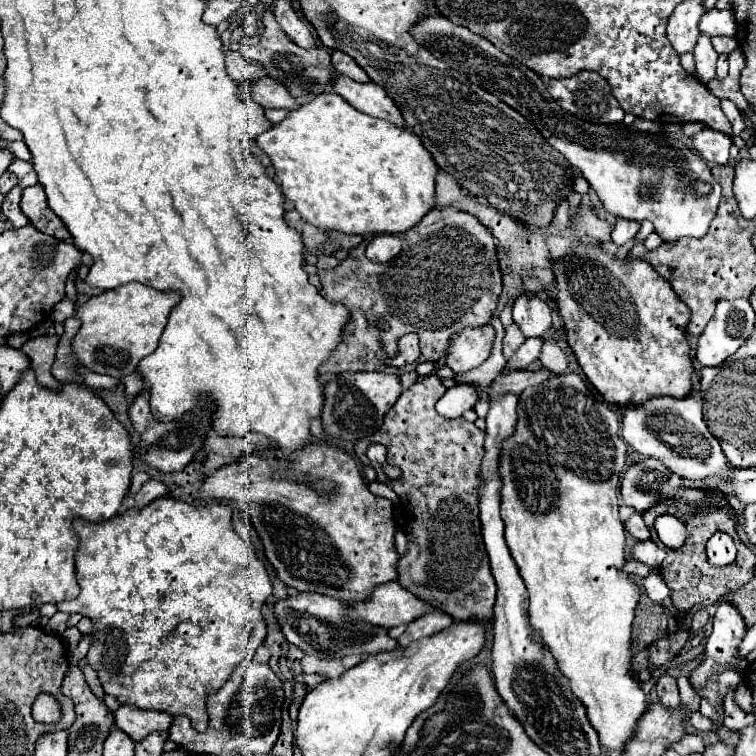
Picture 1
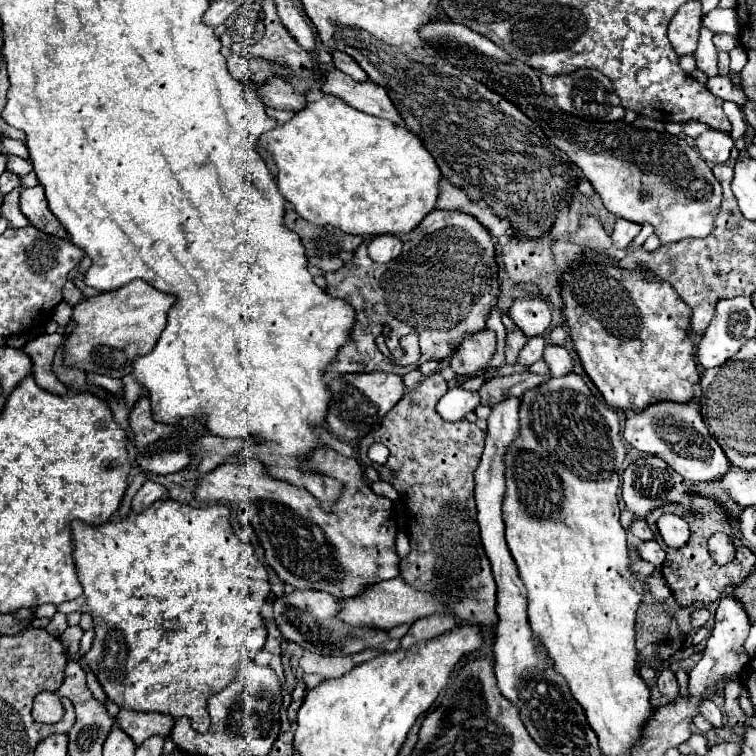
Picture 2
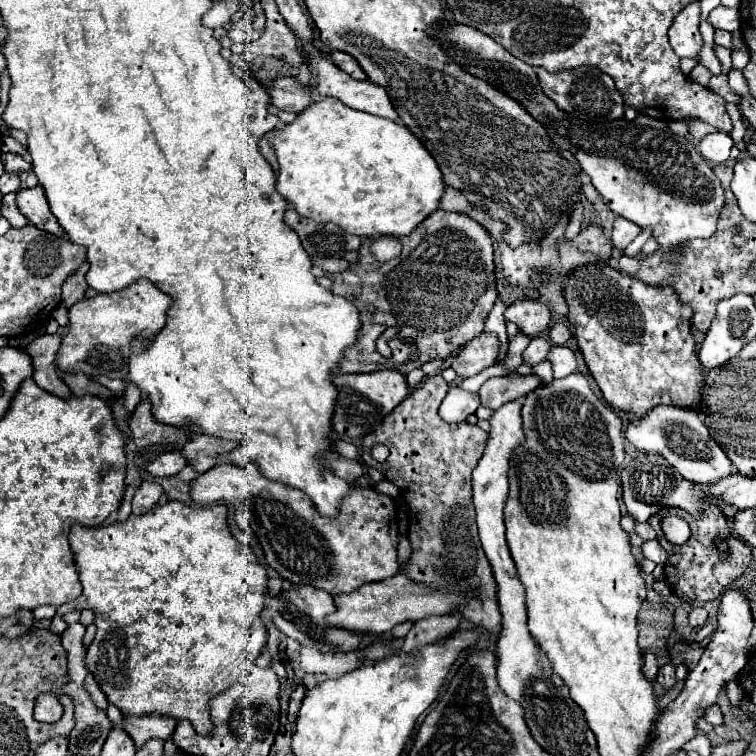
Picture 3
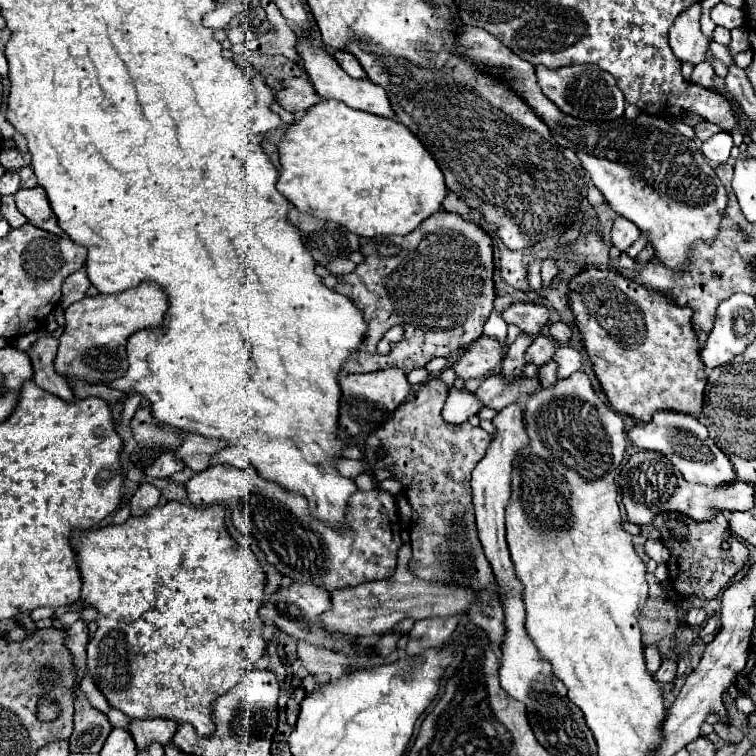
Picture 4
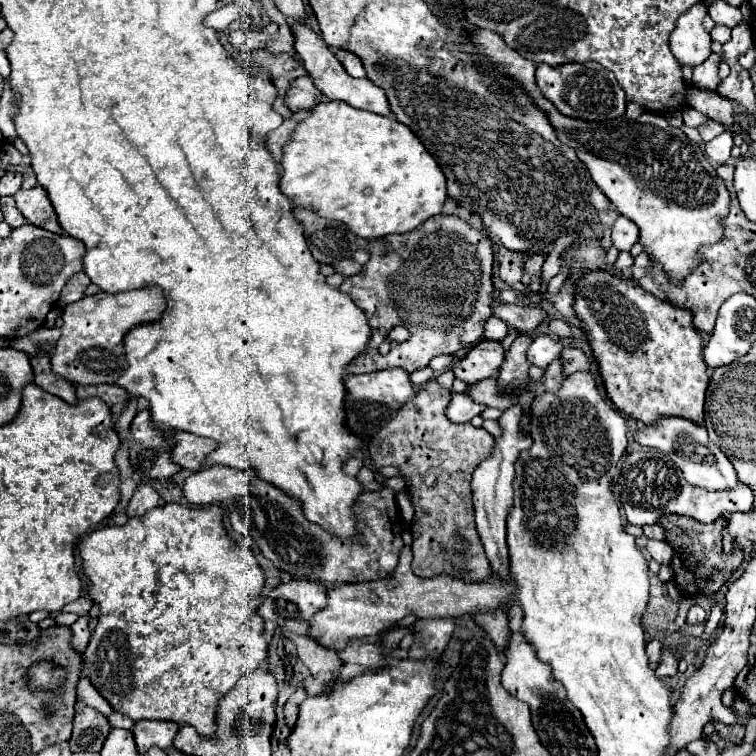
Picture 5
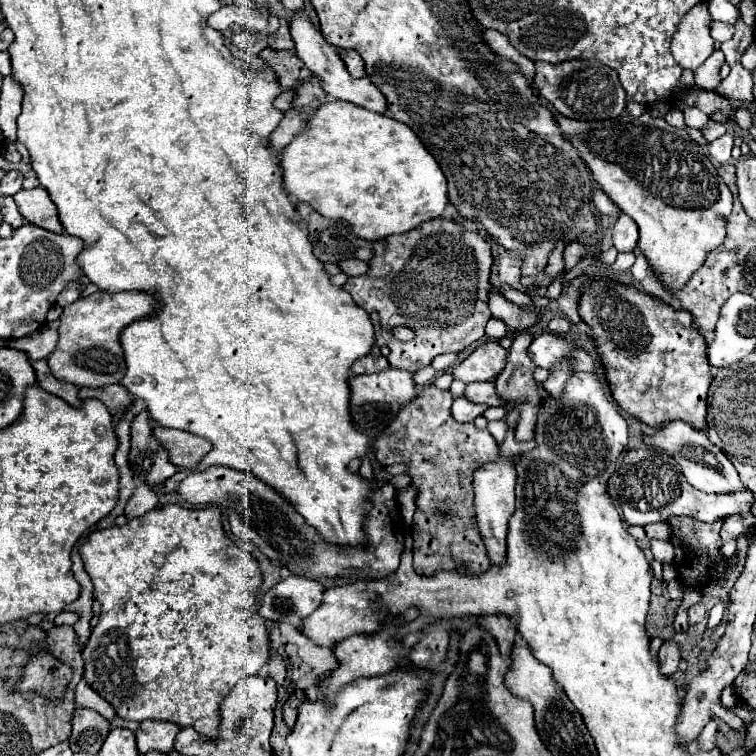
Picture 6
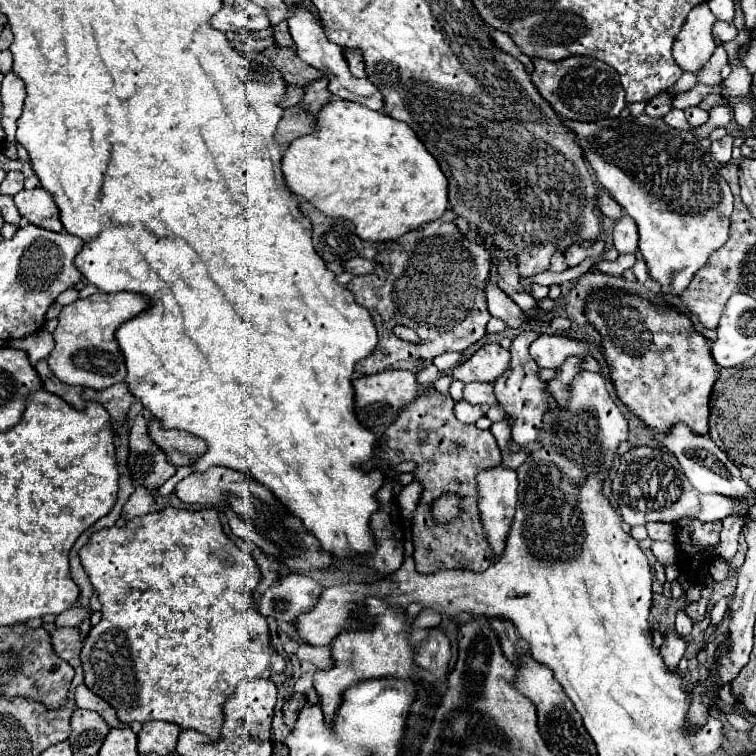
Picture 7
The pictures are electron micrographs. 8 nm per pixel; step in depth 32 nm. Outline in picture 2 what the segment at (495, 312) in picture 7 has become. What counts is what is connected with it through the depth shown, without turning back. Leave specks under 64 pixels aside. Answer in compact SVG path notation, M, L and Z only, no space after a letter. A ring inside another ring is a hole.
M522 298L510 306L510 318L528 338L542 336L550 326L550 308L540 298Z

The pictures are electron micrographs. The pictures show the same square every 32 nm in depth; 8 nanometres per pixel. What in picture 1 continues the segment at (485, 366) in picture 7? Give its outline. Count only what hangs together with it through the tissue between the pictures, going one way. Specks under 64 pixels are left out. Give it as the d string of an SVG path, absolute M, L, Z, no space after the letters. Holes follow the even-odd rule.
M492 324L462 328L460 332L452 334L450 344L446 348L444 364L456 374L472 370L490 356L492 340L494 340Z

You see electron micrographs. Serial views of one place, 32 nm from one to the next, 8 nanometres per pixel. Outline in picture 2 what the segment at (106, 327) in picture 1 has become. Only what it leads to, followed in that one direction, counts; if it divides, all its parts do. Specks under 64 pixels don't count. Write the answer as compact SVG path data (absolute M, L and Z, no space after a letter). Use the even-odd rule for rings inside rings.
M134 280L120 290L102 292L74 306L74 332L66 338L64 364L72 364L84 372L124 378L132 372L132 362L146 352L144 342L158 342L166 316L176 296L164 294L142 280Z

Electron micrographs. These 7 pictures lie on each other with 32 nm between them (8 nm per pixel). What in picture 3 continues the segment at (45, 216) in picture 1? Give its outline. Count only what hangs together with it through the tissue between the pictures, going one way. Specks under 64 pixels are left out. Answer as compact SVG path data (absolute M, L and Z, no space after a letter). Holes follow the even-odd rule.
M42 186L22 188L18 192L18 208L36 228L40 228L44 232L50 232L54 236L66 238L66 232L60 228L56 216L52 216L52 212L48 208L48 200L46 200L46 194L44 194Z

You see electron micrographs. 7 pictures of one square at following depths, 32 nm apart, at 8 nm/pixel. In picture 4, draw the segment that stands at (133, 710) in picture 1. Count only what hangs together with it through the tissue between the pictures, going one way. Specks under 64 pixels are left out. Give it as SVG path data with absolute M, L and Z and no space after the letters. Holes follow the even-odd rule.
M132 718L128 732L132 734L138 750L146 748L150 742L160 742L166 744L172 740L178 724L174 720L164 720L164 718Z

